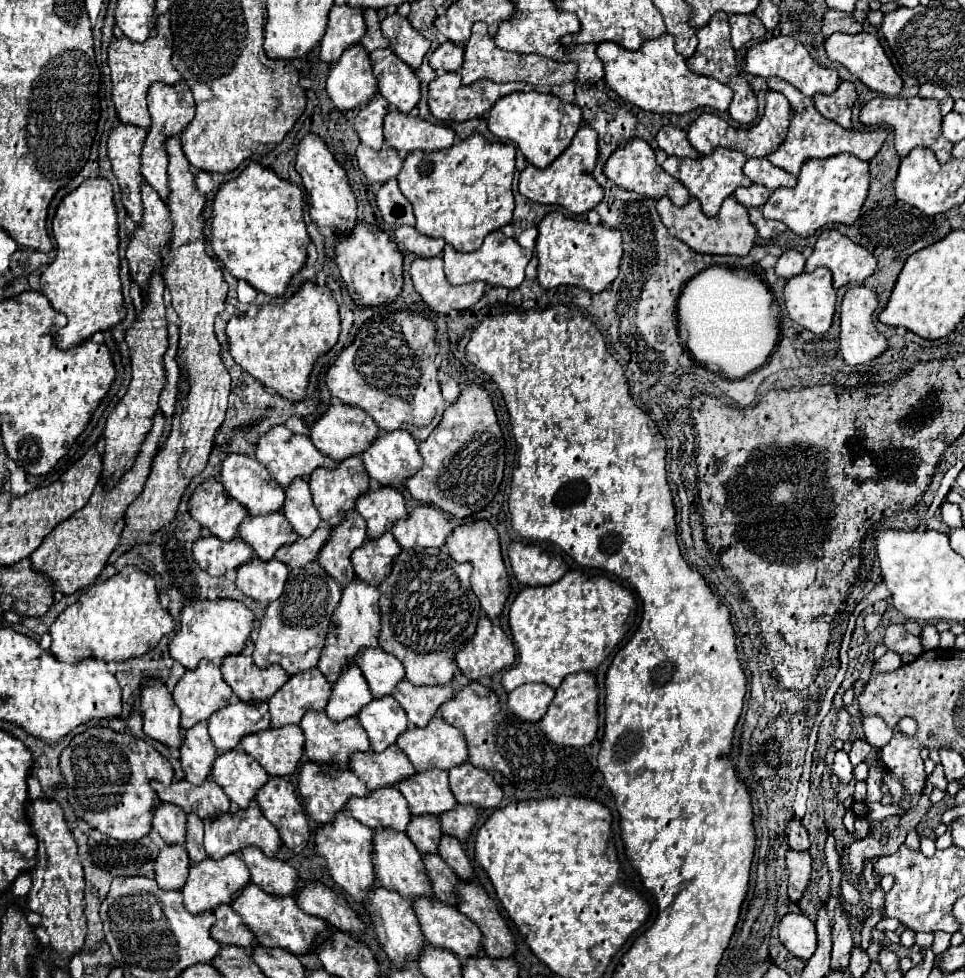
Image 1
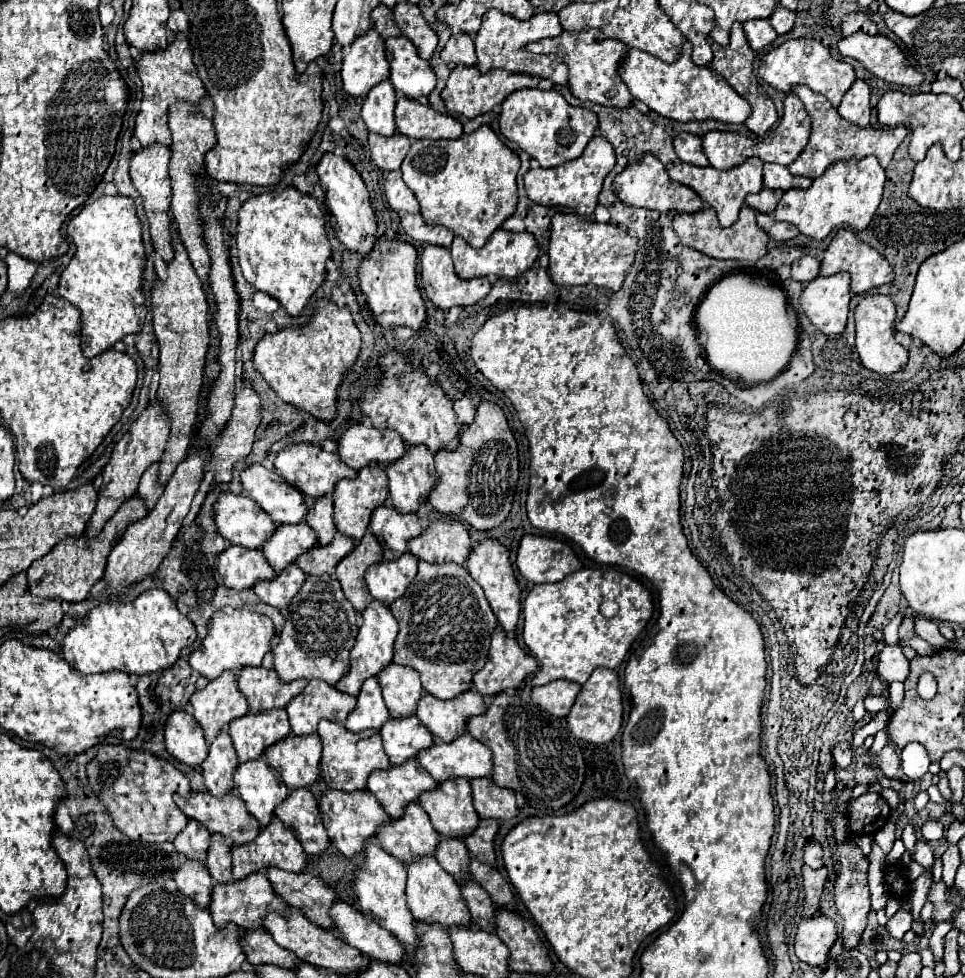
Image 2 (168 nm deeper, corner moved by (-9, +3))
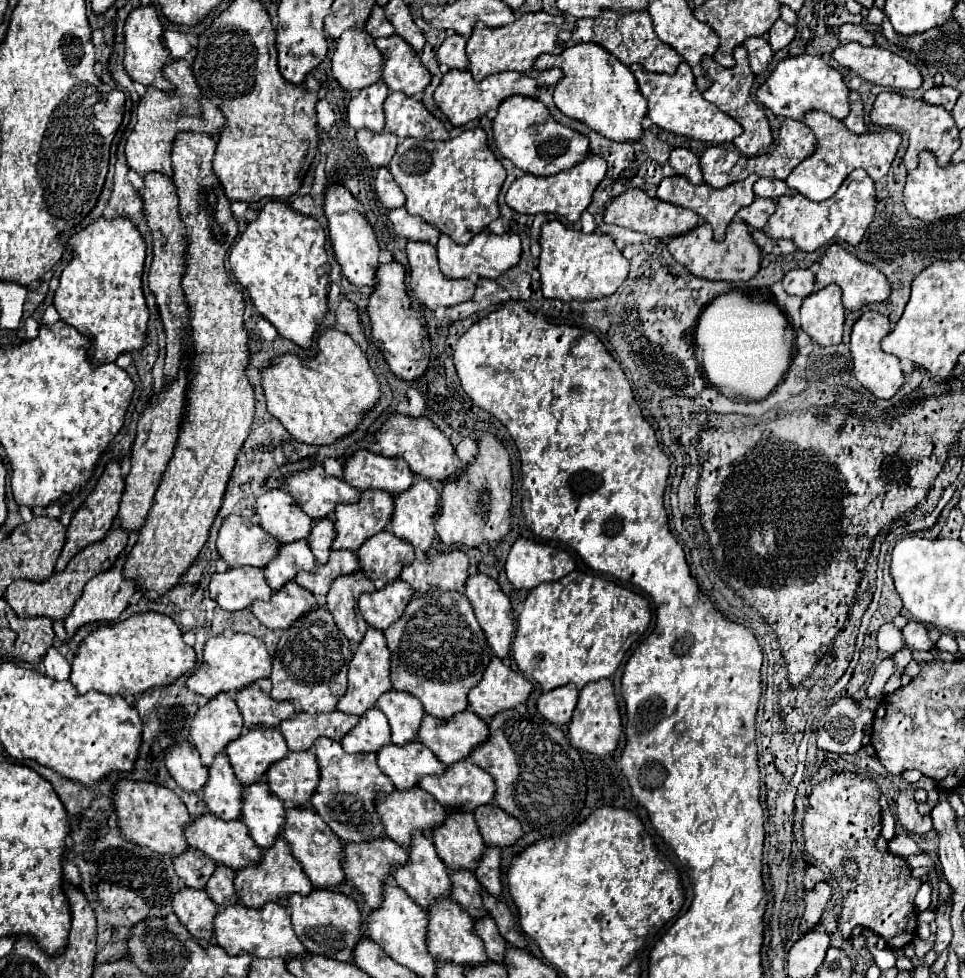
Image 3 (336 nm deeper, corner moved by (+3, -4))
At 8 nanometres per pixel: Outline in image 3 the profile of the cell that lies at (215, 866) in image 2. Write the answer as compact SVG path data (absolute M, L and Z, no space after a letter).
M216 866L206 884L206 892L218 906L236 904L238 896L234 892L234 870L226 870L226 866Z

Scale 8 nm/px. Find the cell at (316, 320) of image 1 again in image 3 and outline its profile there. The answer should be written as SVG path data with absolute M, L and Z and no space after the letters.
M326 328L318 336L318 352L312 358L282 354L274 366L262 370L262 388L268 412L304 444L332 444L356 428L360 418L380 396L378 380L362 350L346 332Z

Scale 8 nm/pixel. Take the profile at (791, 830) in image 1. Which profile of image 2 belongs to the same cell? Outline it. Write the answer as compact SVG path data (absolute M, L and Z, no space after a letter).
M810 841L806 843L806 849L804 849L804 863L812 869L820 869L824 865L822 861L822 847L816 843L816 841Z

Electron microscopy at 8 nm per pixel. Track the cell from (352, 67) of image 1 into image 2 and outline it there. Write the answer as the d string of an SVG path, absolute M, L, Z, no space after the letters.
M370 29L356 37L344 55L342 83L350 95L366 95L374 85L388 79L388 71L384 39Z

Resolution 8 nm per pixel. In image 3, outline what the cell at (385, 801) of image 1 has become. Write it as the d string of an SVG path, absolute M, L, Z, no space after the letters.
M422 832L412 834L412 844L408 848L408 860L404 864L392 866L390 872L392 872L394 882L422 908L428 908L434 898L450 896L450 878L448 878L446 864L438 858L434 844Z

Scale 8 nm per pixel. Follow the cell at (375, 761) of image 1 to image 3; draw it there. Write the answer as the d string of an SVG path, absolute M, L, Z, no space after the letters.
M414 788L414 790L394 790L390 794L378 792L378 802L374 804L380 816L380 822L384 826L386 836L390 836L394 842L398 842L400 846L408 846L410 844L410 832L420 830L424 834L430 834L434 826L438 826L444 818L444 808L434 800L432 794L426 794L422 788Z

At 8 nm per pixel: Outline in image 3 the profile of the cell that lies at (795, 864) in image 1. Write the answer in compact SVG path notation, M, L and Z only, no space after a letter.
M818 882L812 890L804 892L806 910L804 910L804 916L802 916L802 922L800 922L800 932L802 934L808 932L820 920L830 896L832 896L832 888L826 882Z

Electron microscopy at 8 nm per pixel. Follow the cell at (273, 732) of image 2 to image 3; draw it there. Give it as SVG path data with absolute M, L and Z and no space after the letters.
M258 726L230 742L226 754L240 784L252 784L264 776L272 762L288 754L288 746L278 726Z

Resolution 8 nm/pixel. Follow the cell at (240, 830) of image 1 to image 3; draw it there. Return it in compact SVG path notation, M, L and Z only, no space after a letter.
M278 838L270 848L266 848L262 852L262 862L258 862L258 866L250 866L246 870L238 870L238 874L234 878L234 888L236 888L238 900L244 906L260 908L266 902L282 902L284 898L288 898L286 892L308 894L308 892L312 892L314 886L308 880L308 876L304 874L302 866L290 854L290 848L286 846L286 842L282 838Z

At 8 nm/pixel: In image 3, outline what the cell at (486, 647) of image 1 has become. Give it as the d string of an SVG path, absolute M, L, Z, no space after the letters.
M490 656L490 664L482 676L482 682L468 694L468 706L474 714L490 720L494 714L524 704L532 684L520 670L514 670L502 658Z

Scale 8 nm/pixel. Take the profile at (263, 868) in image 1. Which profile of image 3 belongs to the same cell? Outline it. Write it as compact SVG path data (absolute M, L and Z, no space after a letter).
M322 888L322 890L312 890L306 896L290 894L290 898L284 902L284 906L292 916L292 928L298 936L298 940L306 946L308 952L322 954L322 956L342 960L342 962L352 960L352 948L358 942L358 938L362 936L360 934L362 916L360 916L356 902L350 896Z

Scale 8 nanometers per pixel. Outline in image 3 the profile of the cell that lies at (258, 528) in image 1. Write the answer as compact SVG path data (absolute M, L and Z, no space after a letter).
M306 540L290 542L290 546L282 546L282 550L278 550L278 558L274 558L270 566L264 566L266 582L272 590L280 590L300 570L312 570L314 562L314 554L310 552Z

